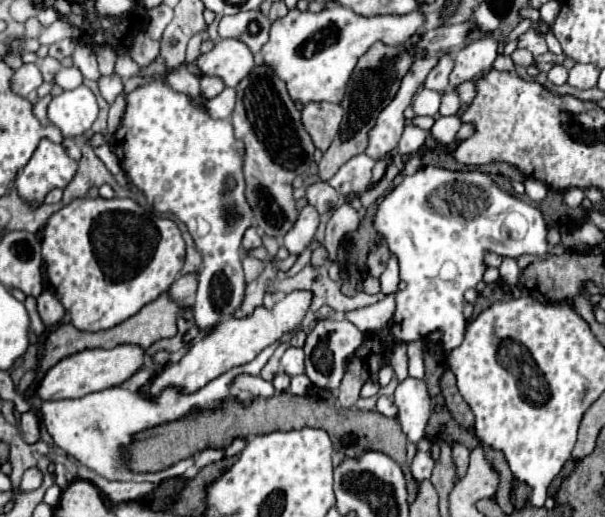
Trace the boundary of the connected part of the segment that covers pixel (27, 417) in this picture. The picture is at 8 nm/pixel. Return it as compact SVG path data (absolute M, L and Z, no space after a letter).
M23 412L21 420L19 420L19 428L23 426L23 438L27 442L35 442L37 440L37 414L35 412Z

